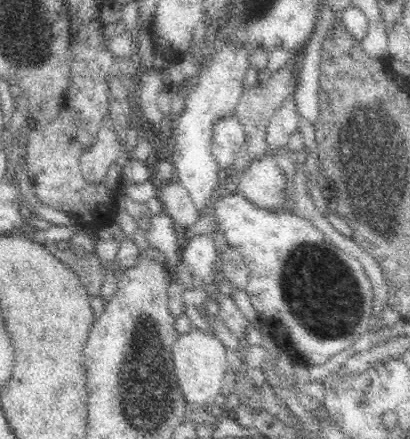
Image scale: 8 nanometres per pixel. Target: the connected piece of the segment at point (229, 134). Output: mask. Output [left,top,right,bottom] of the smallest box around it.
[212,115,244,172]

